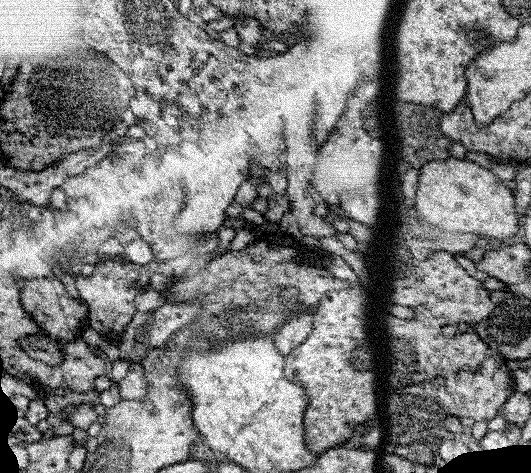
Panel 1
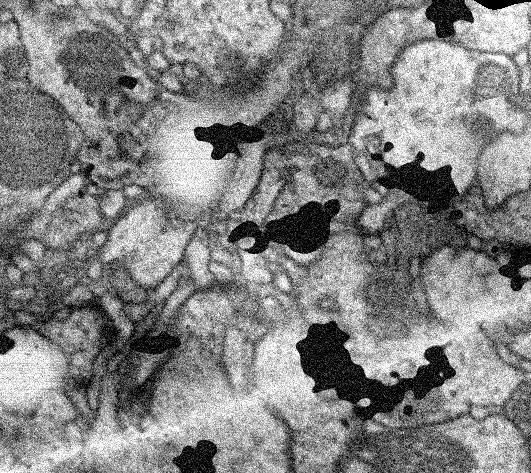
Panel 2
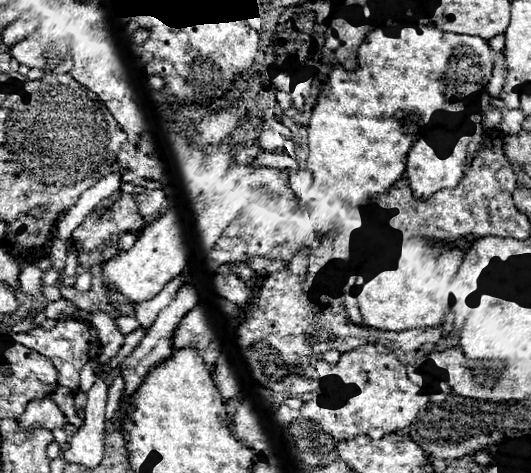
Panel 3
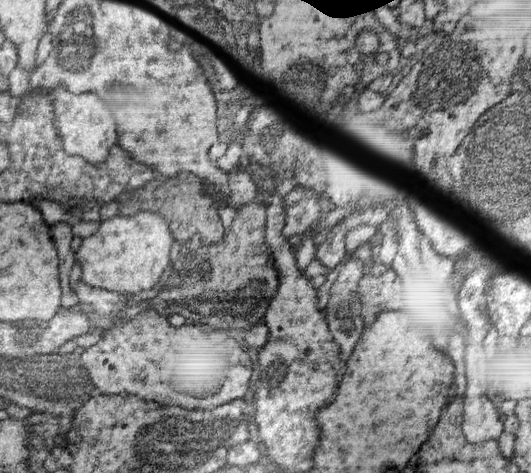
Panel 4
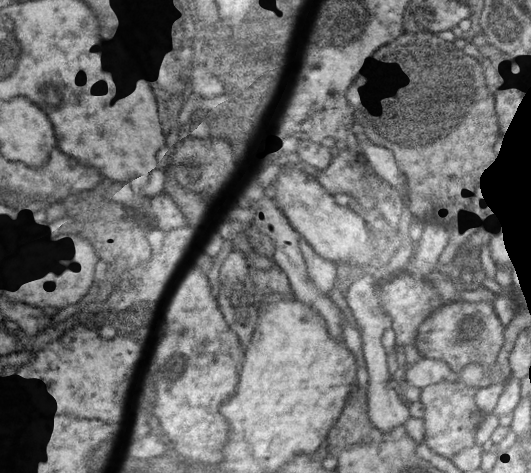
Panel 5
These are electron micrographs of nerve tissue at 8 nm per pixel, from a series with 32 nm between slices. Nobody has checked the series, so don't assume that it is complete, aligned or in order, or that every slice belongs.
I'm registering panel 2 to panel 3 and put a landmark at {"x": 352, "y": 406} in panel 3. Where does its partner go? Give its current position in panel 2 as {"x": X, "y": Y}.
{"x": 452, "y": 386}

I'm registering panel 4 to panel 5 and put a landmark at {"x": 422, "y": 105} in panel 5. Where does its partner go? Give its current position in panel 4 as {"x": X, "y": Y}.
{"x": 518, "y": 174}

